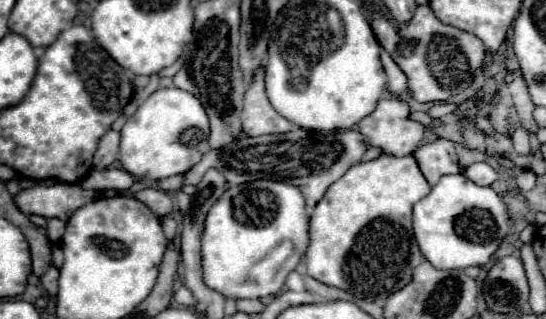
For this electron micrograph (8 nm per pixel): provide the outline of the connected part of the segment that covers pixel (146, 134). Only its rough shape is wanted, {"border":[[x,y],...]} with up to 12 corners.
{"border":[[158,89],[124,123],[136,179],[186,173],[210,149],[192,93]]}

